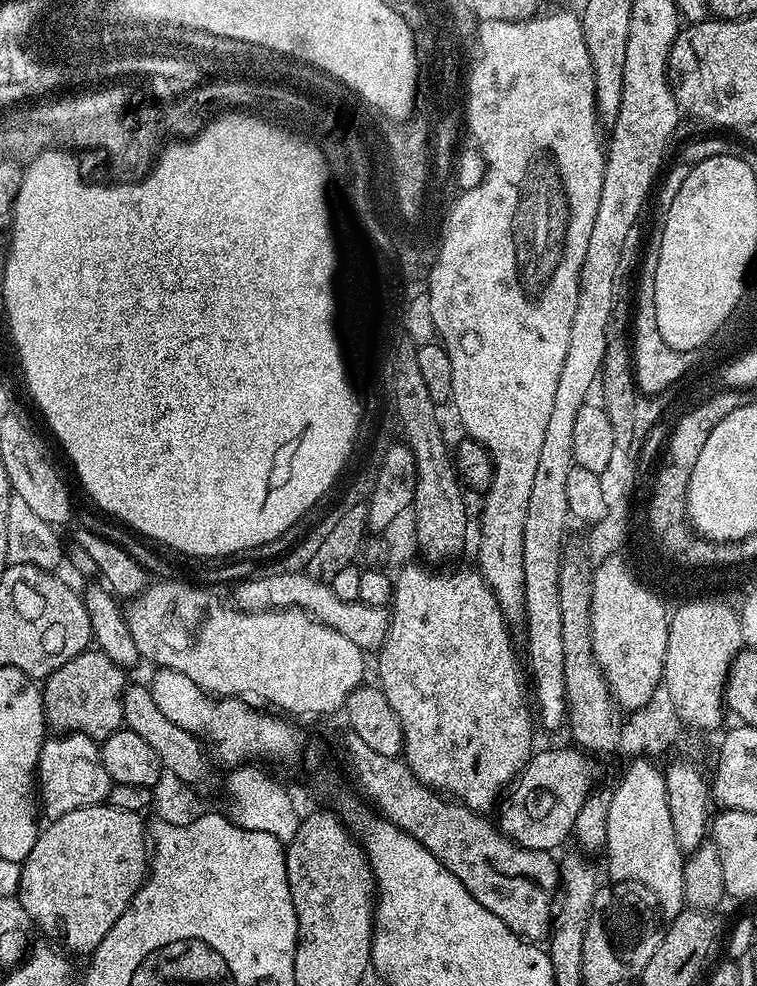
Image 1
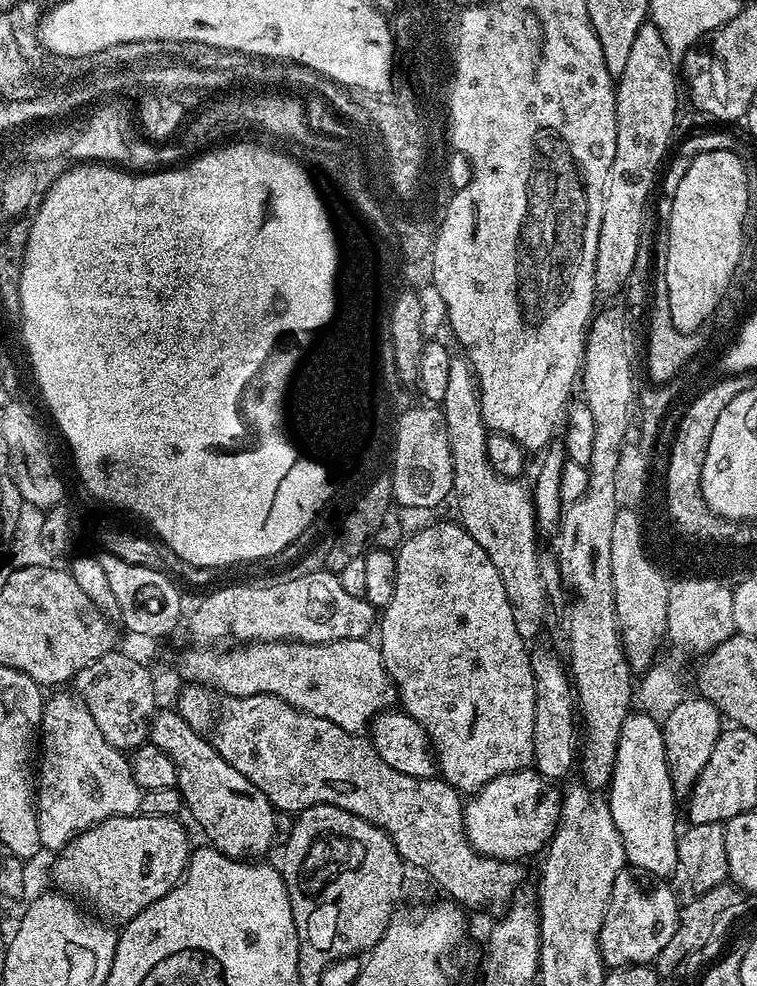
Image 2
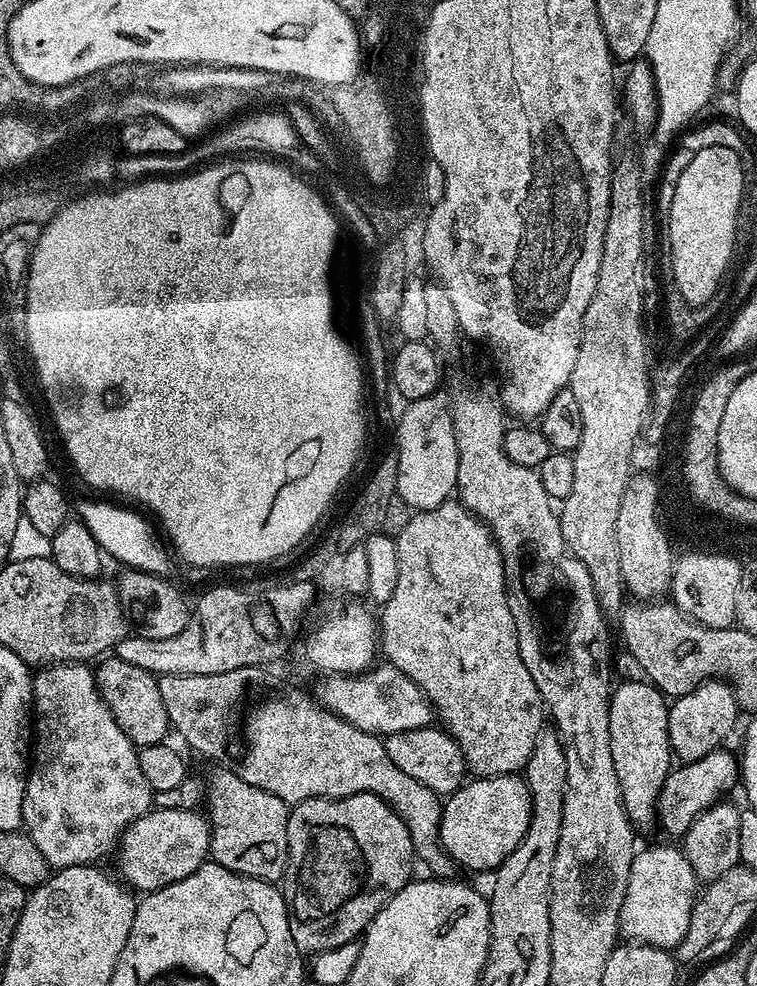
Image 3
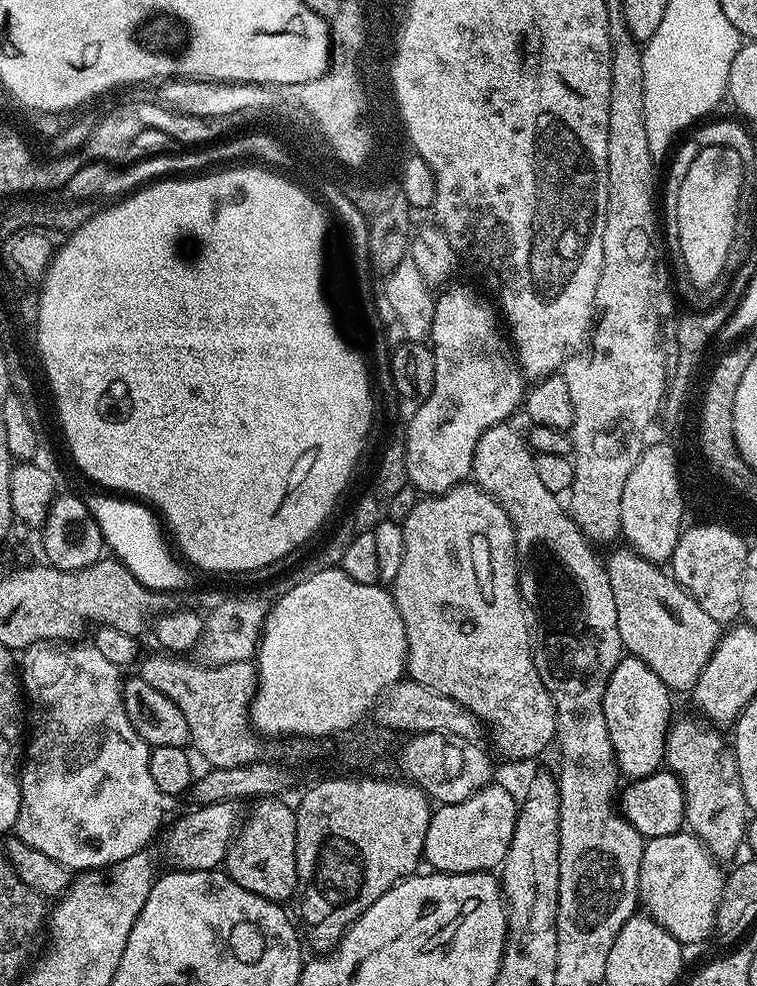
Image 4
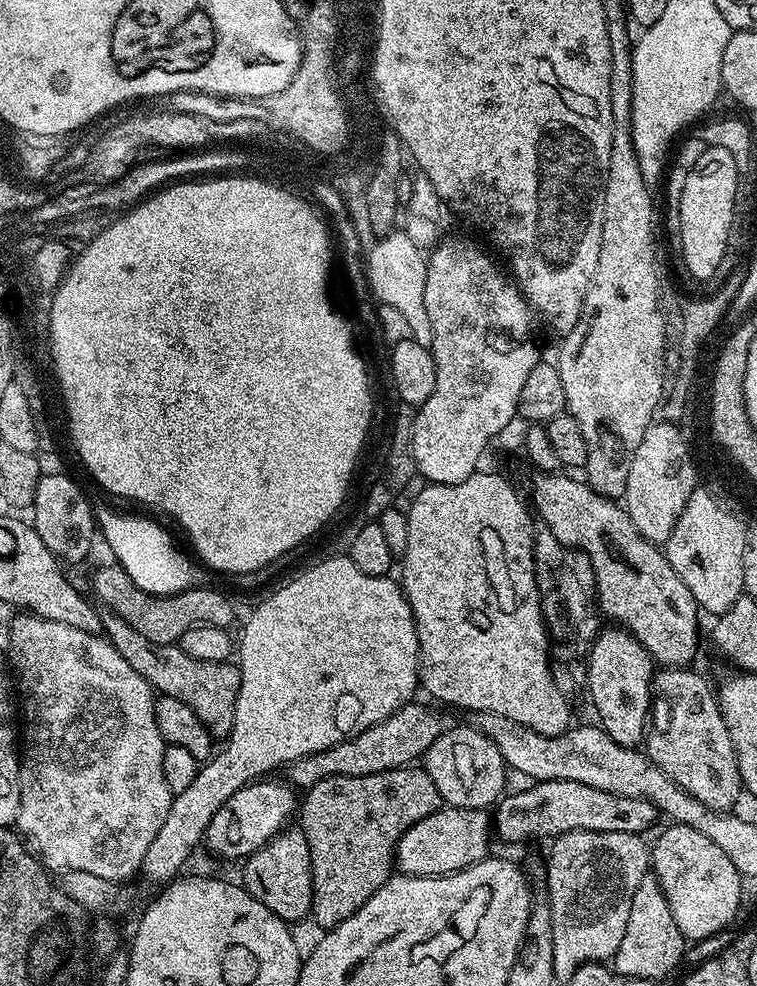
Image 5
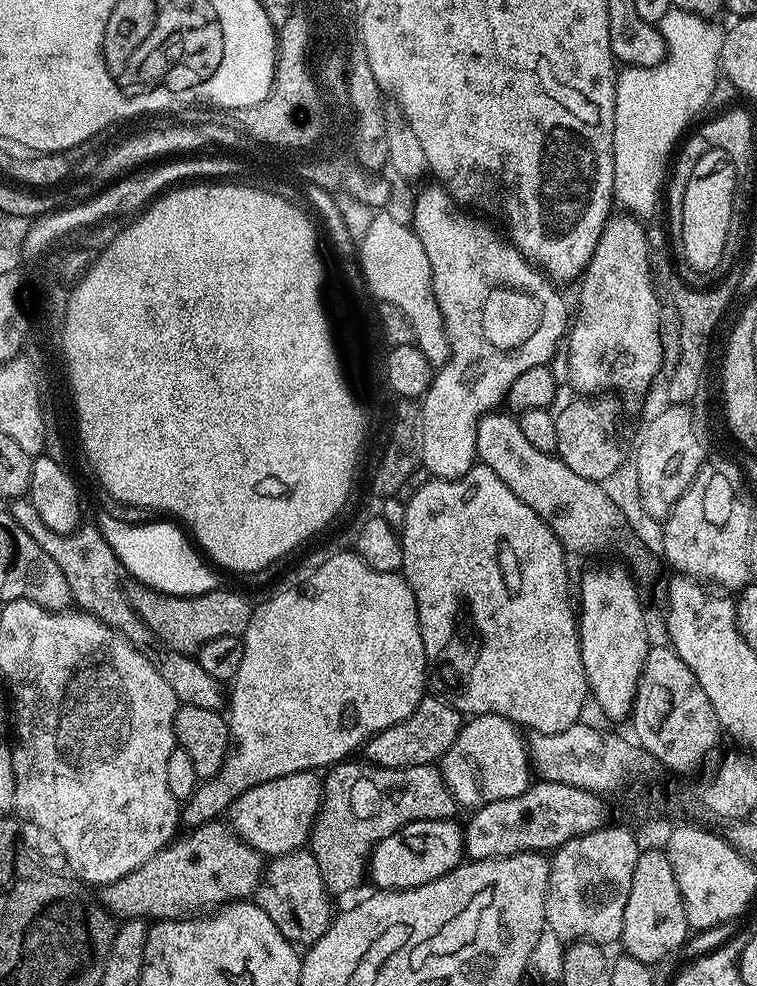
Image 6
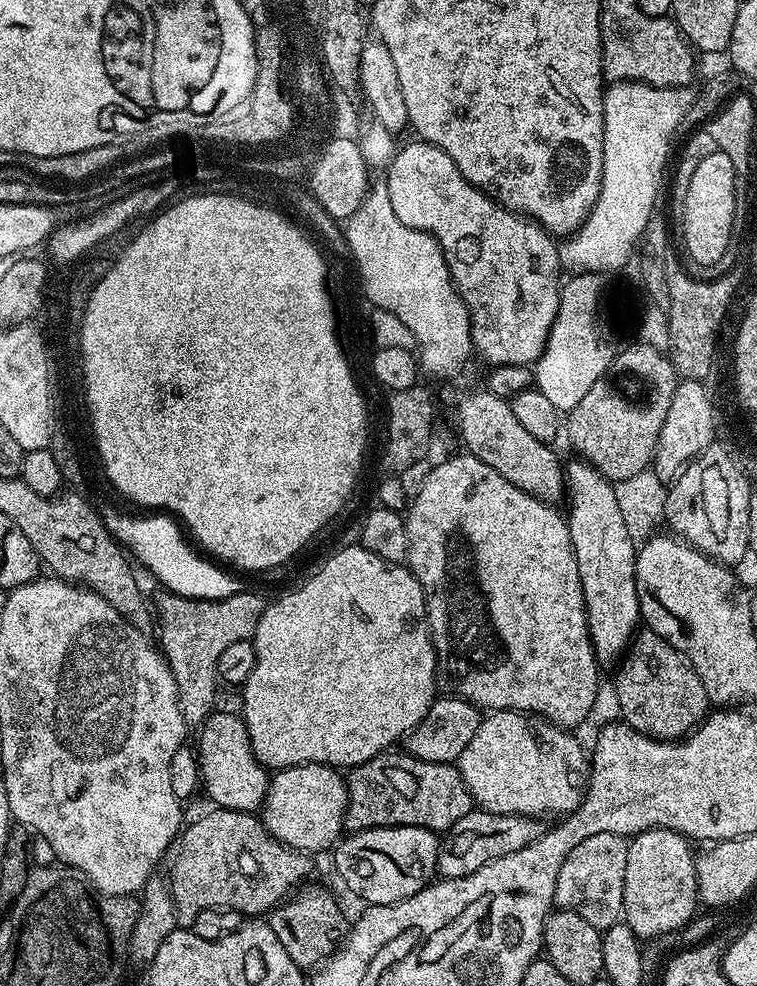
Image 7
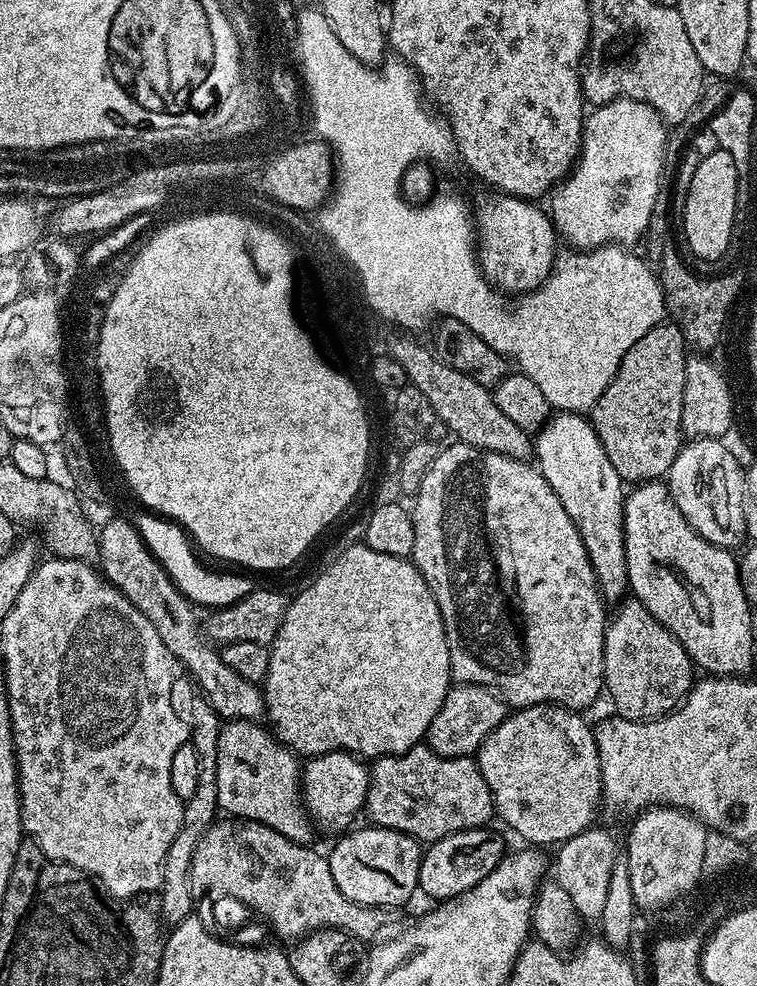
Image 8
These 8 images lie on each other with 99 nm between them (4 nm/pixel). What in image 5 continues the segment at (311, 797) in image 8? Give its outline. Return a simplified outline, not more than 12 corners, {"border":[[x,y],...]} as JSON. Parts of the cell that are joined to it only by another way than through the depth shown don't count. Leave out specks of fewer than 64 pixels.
{"border":[[261,778],[230,794],[203,843],[247,858],[293,819],[291,784]]}

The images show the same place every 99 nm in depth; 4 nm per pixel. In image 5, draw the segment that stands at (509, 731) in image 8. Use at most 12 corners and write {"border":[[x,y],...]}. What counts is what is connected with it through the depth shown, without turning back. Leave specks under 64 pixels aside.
{"border":[[449,727],[422,767],[445,805],[488,810],[505,791],[498,746]]}

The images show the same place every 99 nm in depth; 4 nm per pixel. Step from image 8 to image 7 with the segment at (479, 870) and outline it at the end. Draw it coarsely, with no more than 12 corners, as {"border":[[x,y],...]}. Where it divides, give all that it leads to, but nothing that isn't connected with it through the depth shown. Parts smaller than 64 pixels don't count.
{"border":[[473,810],[443,833],[445,880],[530,846],[531,816]]}

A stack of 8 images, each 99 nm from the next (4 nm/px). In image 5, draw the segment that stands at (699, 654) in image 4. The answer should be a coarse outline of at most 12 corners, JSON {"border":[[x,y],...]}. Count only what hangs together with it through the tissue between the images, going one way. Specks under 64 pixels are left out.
{"border":[[533,475],[530,504],[588,557],[605,617],[666,668],[702,612],[615,499]]}

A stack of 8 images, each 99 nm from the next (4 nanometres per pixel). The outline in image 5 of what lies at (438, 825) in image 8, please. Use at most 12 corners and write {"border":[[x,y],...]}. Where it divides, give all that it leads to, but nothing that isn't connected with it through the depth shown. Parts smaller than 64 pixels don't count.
{"border":[[420,766],[331,776],[298,826],[311,919],[327,930],[393,876],[396,844],[437,812]]}

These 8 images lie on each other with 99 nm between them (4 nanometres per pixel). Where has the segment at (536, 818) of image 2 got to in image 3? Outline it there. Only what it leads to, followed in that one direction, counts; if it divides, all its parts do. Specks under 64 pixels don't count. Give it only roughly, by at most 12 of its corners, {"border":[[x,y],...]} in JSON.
{"border":[[519,775],[472,778],[443,801],[440,845],[500,867],[530,826]]}

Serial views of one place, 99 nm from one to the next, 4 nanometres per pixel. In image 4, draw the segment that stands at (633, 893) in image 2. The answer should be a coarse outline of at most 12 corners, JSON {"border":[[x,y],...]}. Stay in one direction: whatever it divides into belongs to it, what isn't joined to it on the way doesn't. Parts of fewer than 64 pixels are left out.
{"border":[[691,832],[648,840],[639,903],[682,946],[713,935],[725,869]]}

